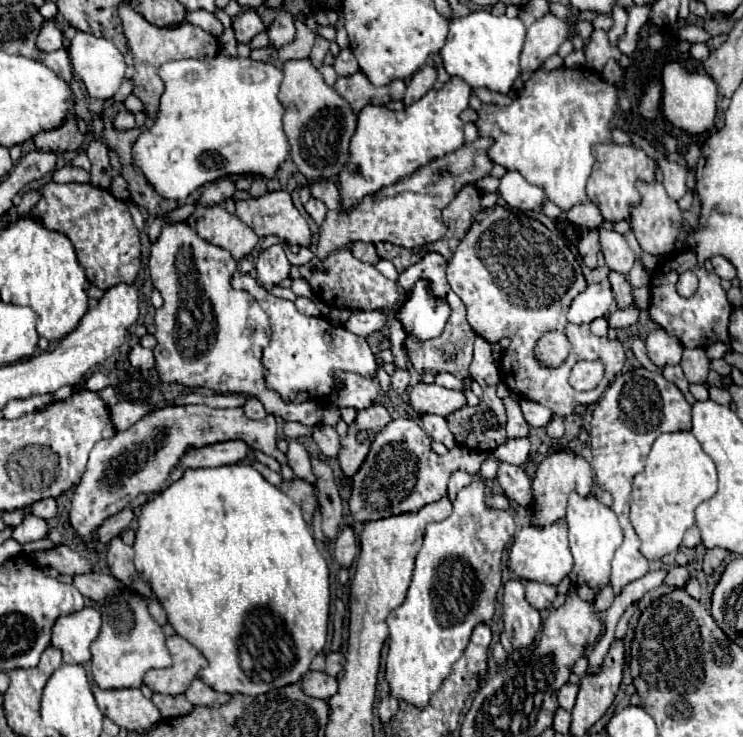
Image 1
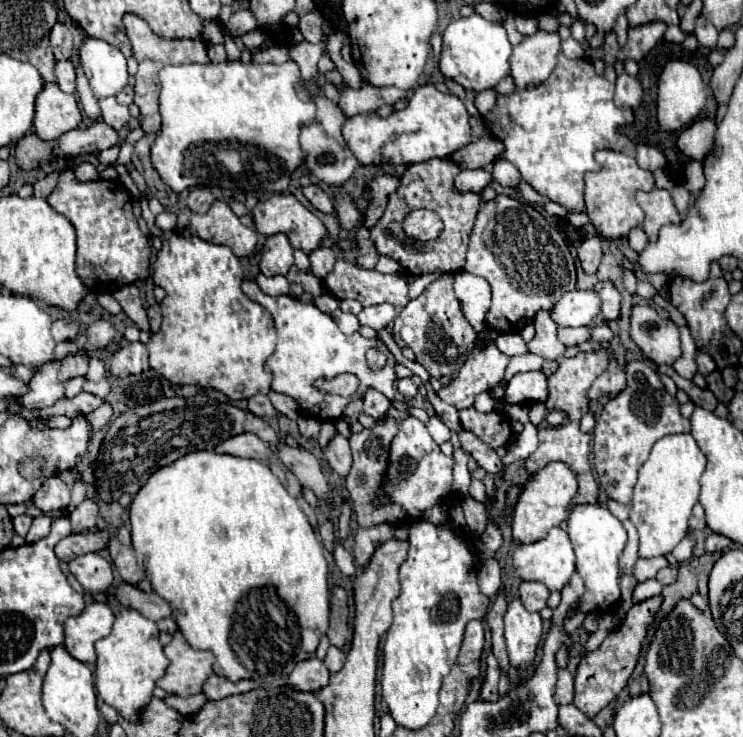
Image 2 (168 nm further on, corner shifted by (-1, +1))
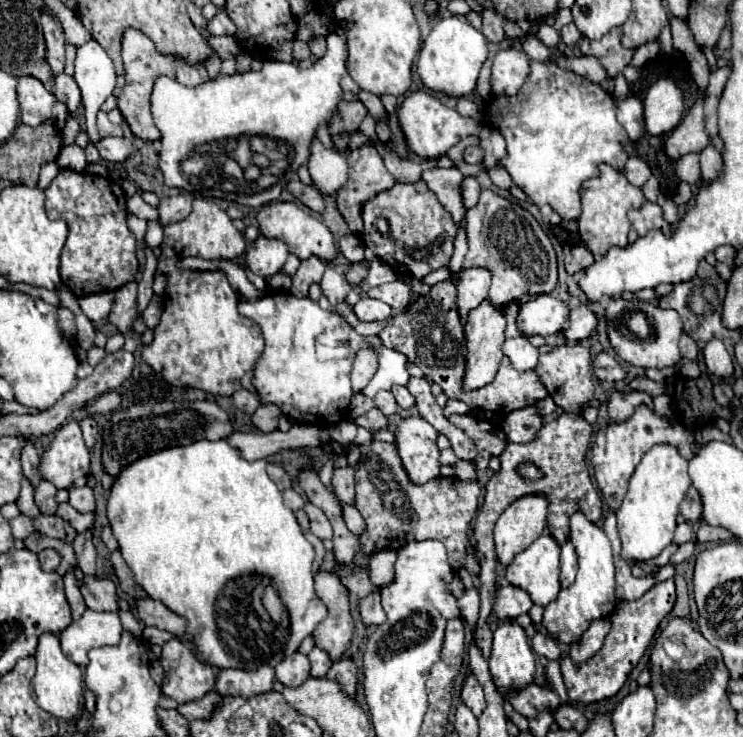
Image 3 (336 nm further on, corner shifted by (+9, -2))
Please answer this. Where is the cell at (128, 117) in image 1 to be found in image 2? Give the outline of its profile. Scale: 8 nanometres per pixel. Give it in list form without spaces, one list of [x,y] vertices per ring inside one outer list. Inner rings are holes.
[[[122,141],[120,144],[117,145],[117,147],[109,147],[107,151],[101,151],[99,155],[97,155],[97,159],[99,159],[99,163],[101,165],[115,165],[117,163],[117,155],[119,155],[119,149],[125,144],[124,141]]]

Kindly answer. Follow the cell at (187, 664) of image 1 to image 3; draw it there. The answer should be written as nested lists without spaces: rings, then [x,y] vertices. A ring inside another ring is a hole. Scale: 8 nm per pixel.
[[[171,638],[163,646],[161,664],[165,668],[163,694],[179,704],[203,698],[215,686],[217,672],[201,662],[193,654],[193,648],[181,638]]]

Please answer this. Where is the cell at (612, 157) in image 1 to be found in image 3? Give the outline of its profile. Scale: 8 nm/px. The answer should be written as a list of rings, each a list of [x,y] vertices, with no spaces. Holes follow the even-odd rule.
[[[601,164],[599,170],[601,176],[583,182],[585,186],[585,192],[581,194],[583,212],[579,218],[579,236],[593,256],[605,256],[611,246],[619,246],[619,248],[627,246],[627,234],[631,228],[627,212],[631,208],[639,208],[645,202],[643,192],[633,184],[629,184],[629,180],[621,172],[613,170],[607,164]]]

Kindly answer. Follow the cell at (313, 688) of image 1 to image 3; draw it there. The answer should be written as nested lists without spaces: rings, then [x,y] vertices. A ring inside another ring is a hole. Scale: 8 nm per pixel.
[[[295,652],[289,658],[283,658],[275,668],[275,678],[285,686],[299,686],[309,678],[309,660],[305,654]]]

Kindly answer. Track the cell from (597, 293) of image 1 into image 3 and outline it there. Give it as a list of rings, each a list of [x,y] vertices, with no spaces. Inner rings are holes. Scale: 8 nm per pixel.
[[[539,294],[519,306],[517,328],[523,336],[551,336],[563,330],[567,316],[569,306],[565,302],[549,294]]]

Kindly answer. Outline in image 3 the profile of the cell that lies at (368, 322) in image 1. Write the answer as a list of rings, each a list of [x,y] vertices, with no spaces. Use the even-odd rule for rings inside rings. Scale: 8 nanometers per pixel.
[[[361,298],[355,304],[355,314],[363,322],[371,322],[371,320],[385,322],[387,318],[391,318],[393,308],[387,306],[385,302],[381,302],[381,300],[375,300],[375,298]]]

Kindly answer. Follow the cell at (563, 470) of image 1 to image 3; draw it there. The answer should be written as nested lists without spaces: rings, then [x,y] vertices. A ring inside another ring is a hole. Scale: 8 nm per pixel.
[[[523,496],[499,516],[495,524],[495,554],[503,566],[509,566],[515,554],[529,548],[545,532],[547,506],[545,496]]]

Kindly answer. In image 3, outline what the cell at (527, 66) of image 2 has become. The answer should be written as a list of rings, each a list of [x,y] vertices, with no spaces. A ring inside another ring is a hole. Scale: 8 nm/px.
[[[501,50],[493,58],[491,94],[515,96],[529,74],[529,58],[523,50]]]

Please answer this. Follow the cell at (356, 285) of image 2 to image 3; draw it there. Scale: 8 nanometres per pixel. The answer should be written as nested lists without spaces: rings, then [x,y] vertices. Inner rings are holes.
[[[393,280],[393,282],[387,282],[387,284],[383,284],[383,286],[377,286],[377,288],[369,290],[369,292],[363,294],[363,296],[383,300],[383,302],[389,304],[393,310],[403,312],[403,310],[409,306],[411,290],[409,290],[409,286],[407,286],[403,280]]]

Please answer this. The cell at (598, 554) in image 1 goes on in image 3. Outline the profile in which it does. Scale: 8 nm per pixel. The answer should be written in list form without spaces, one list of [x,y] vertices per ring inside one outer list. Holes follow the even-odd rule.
[[[581,512],[571,516],[571,534],[569,534],[577,556],[579,556],[579,572],[575,582],[569,588],[563,588],[549,606],[545,606],[543,626],[561,644],[579,642],[583,632],[589,628],[593,620],[607,618],[615,610],[617,596],[615,596],[615,568],[611,556],[611,542],[605,536],[603,528],[589,522]]]

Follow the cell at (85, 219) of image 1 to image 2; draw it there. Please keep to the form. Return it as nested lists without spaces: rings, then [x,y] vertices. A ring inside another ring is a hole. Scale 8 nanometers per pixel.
[[[65,171],[59,175],[59,183],[47,197],[47,203],[75,227],[77,275],[91,293],[115,293],[149,275],[151,245],[137,227],[137,219],[131,211],[131,195],[119,181],[97,179],[79,183],[73,179],[73,171]]]

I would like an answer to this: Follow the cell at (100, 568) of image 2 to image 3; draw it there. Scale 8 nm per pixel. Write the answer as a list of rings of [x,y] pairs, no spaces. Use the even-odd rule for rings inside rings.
[[[85,578],[81,586],[81,594],[87,602],[87,608],[97,612],[119,612],[119,598],[117,588],[111,580],[101,578]]]

